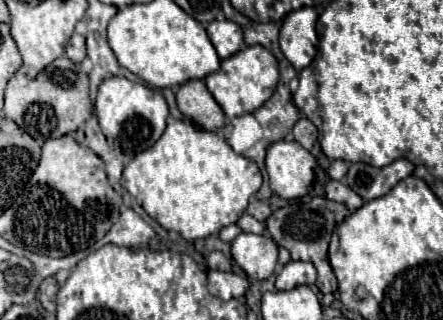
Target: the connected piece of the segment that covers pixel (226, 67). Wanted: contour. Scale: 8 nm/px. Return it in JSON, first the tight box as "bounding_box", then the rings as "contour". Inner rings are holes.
{"bounding_box":[205,46,279,118],"contour":[[[247,46],[237,54],[221,60],[221,68],[211,72],[205,78],[205,84],[217,104],[223,108],[227,118],[235,118],[237,114],[247,114],[257,110],[265,100],[271,98],[279,82],[279,68],[275,56],[263,46]]]}

